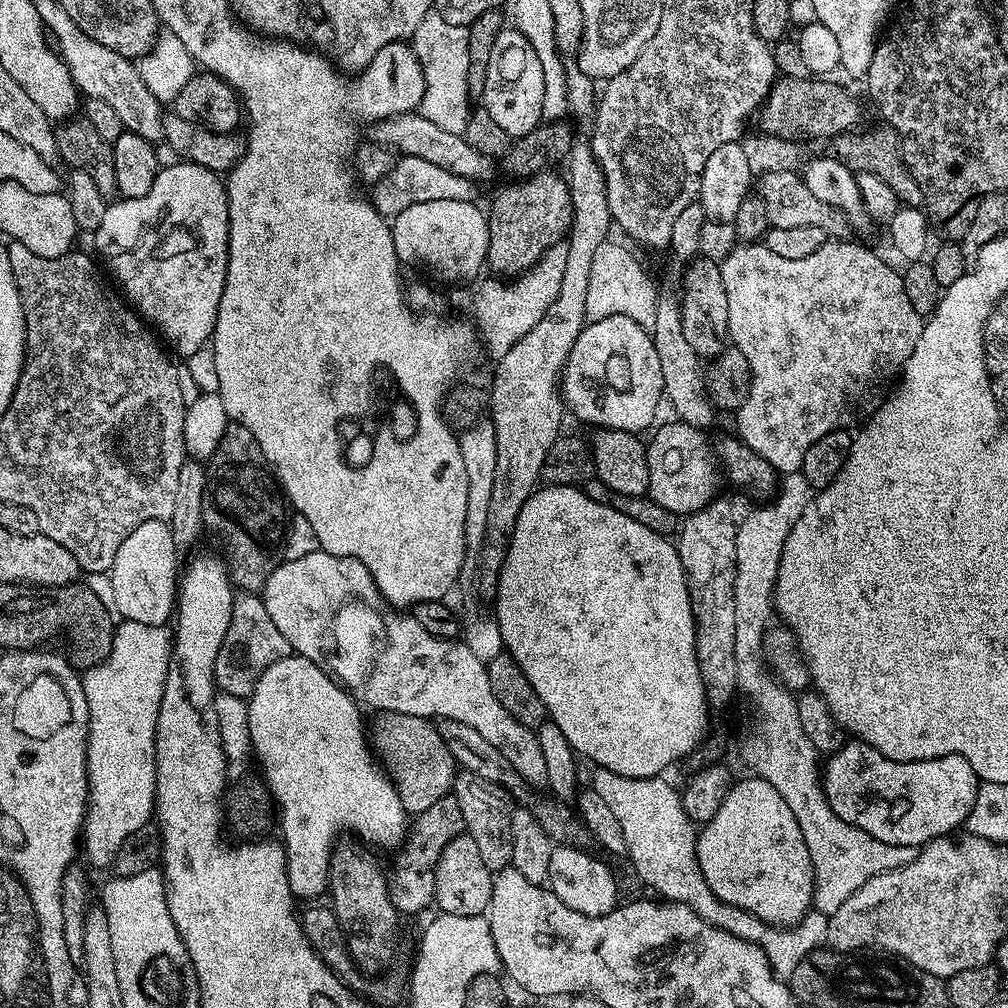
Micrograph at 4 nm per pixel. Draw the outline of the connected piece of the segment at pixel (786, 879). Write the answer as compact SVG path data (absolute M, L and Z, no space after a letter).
M752 774L749 777L749 780L740 780L737 784L735 781L729 787L726 798L722 798L722 802L718 806L714 818L710 818L710 822L699 829L696 838L698 866L702 870L706 886L710 886L710 890L714 893L716 899L722 901L728 907L740 908L743 912L749 912L752 916L764 920L768 925L795 926L813 907L814 866L810 862L810 850L806 850L806 838L802 838L802 830L798 826L798 818L794 818L790 806L786 806L786 801L782 799L782 794L778 794L778 790L774 790L774 786L770 786L770 782L761 780L759 776Z

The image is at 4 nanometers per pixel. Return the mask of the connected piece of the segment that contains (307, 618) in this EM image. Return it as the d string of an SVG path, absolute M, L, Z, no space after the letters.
M319 551L306 554L306 558L281 562L264 583L262 599L266 614L270 614L274 626L278 626L282 638L286 638L289 649L295 655L315 661L324 631L327 633L333 627L334 610L353 595L351 592L371 593L373 588L370 570L366 570L361 560Z

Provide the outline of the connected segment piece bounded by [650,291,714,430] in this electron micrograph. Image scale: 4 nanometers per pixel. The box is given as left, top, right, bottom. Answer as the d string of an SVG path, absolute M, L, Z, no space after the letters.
M661 291L656 297L658 314L655 325L650 329L654 346L658 350L658 363L662 366L662 382L664 396L672 403L679 419L685 424L693 424L695 428L707 430L712 424L714 405L708 399L706 372L702 367L702 358L694 354L690 342L686 342L686 334L682 334L682 314L680 313L680 297L674 291Z

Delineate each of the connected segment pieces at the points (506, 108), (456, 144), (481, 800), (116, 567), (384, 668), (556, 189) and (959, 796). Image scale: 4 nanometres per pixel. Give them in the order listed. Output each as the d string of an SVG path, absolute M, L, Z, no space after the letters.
M505 27L490 50L490 70L486 74L486 86L482 97L482 107L506 130L506 134L519 138L530 134L543 121L543 70L532 43L515 27Z
M418 112L393 116L391 120L375 121L371 128L373 128L371 141L380 147L391 148L399 155L423 158L426 162L441 167L442 170L458 174L459 177L486 182L492 179L496 172L497 163L493 157L479 154L466 142L464 136L447 133L434 122L422 118Z
M461 771L456 778L454 794L458 798L458 806L462 806L466 835L474 838L482 857L482 866L486 866L493 874L503 872L511 865L514 854L513 805L504 789L478 778L472 772Z
M151 519L142 522L126 536L115 554L114 562L108 572L110 578L110 602L115 613L124 620L141 622L142 625L158 625L163 627L175 611L175 600L178 595L180 565L178 566L180 548L174 542L173 532L165 520Z
M396 614L393 620L387 621L387 640L362 685L362 692L363 703L380 712L414 714L436 722L466 722L466 726L478 730L490 746L506 754L506 762L510 762L510 766L514 766L533 789L543 789L547 785L545 757L537 733L522 726L522 722L518 722L518 718L511 716L506 706L494 698L487 663L477 658L463 639L436 637L411 614Z
M549 170L521 179L519 182L512 182L516 184L502 189L493 198L492 205L487 205L490 242L486 264L489 269L493 268L493 273L504 278L516 278L532 268L551 247L567 237L572 226L572 195L568 193L567 179L563 175L555 176L554 173L555 171Z
M845 742L837 752L831 753L827 757L827 760L828 765L825 763L822 768L822 783L830 810L834 810L834 814L838 814L838 818L842 818L842 822L846 822L858 830L866 830L866 834L870 834L870 838L878 838L878 842L886 842L890 846L914 846L919 849L934 838L955 833L959 829L956 827L959 824L961 827L967 821L970 810L974 806L974 798L978 794L982 783L980 777L974 774L970 762L966 762L966 758L962 758L961 756L943 756L942 758L934 758L933 760L891 760L878 750L871 748L868 744Z

